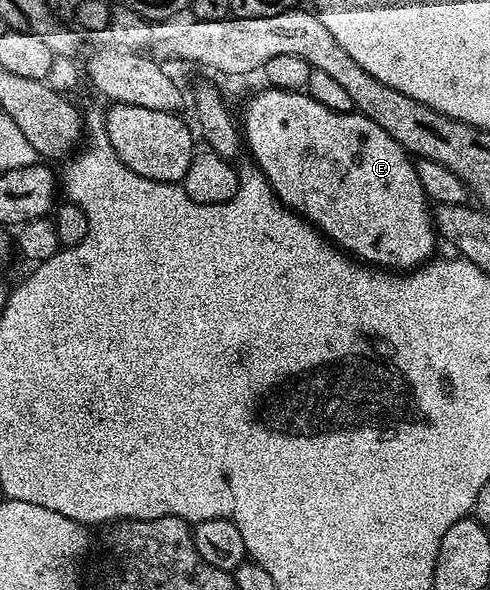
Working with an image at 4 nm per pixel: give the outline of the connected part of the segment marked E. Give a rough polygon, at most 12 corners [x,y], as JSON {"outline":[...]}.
{"outline":[[262,88],[243,141],[350,258],[417,267],[439,234],[379,123]]}

